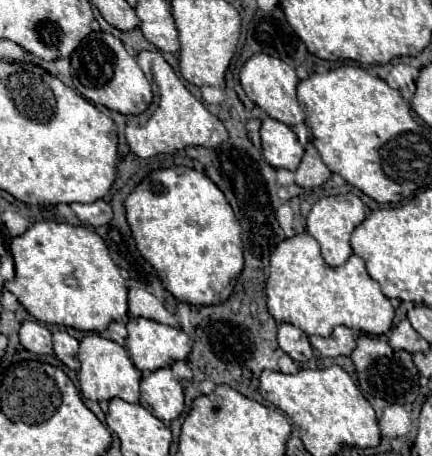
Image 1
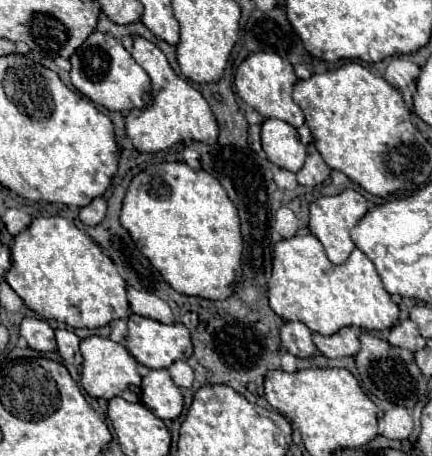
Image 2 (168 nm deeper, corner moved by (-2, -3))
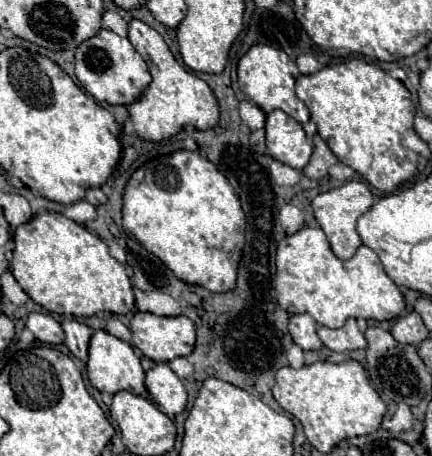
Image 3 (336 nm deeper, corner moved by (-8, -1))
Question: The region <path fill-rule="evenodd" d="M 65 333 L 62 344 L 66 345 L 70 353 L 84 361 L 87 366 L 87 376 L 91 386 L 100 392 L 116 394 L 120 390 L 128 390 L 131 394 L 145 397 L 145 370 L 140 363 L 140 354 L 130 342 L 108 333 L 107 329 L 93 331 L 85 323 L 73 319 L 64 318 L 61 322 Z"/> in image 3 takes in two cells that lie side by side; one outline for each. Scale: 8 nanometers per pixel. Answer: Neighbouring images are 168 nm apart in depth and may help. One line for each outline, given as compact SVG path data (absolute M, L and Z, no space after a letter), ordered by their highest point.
M64 318L61 324L65 333L62 344L66 345L73 356L87 363L89 342L93 330L85 323L73 318Z
M107 329L95 330L88 348L87 376L91 386L100 392L116 394L120 390L128 390L131 394L145 397L145 370L140 363L140 354L130 342L108 333Z

